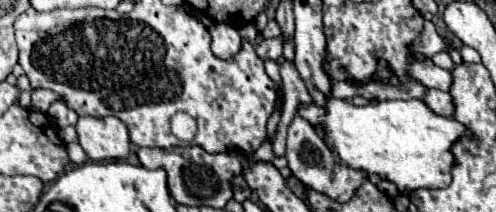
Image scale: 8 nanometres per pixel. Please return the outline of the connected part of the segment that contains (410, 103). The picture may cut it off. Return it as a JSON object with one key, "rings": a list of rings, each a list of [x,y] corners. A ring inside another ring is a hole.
{"rings":[[[327,98],[325,106],[299,104],[297,114],[313,128],[323,126],[323,138],[333,152],[351,168],[379,174],[393,182],[401,194],[417,188],[445,188],[451,180],[451,146],[463,134],[469,134],[453,118],[433,114],[421,100],[385,100],[377,104],[355,106],[351,100]]]}

